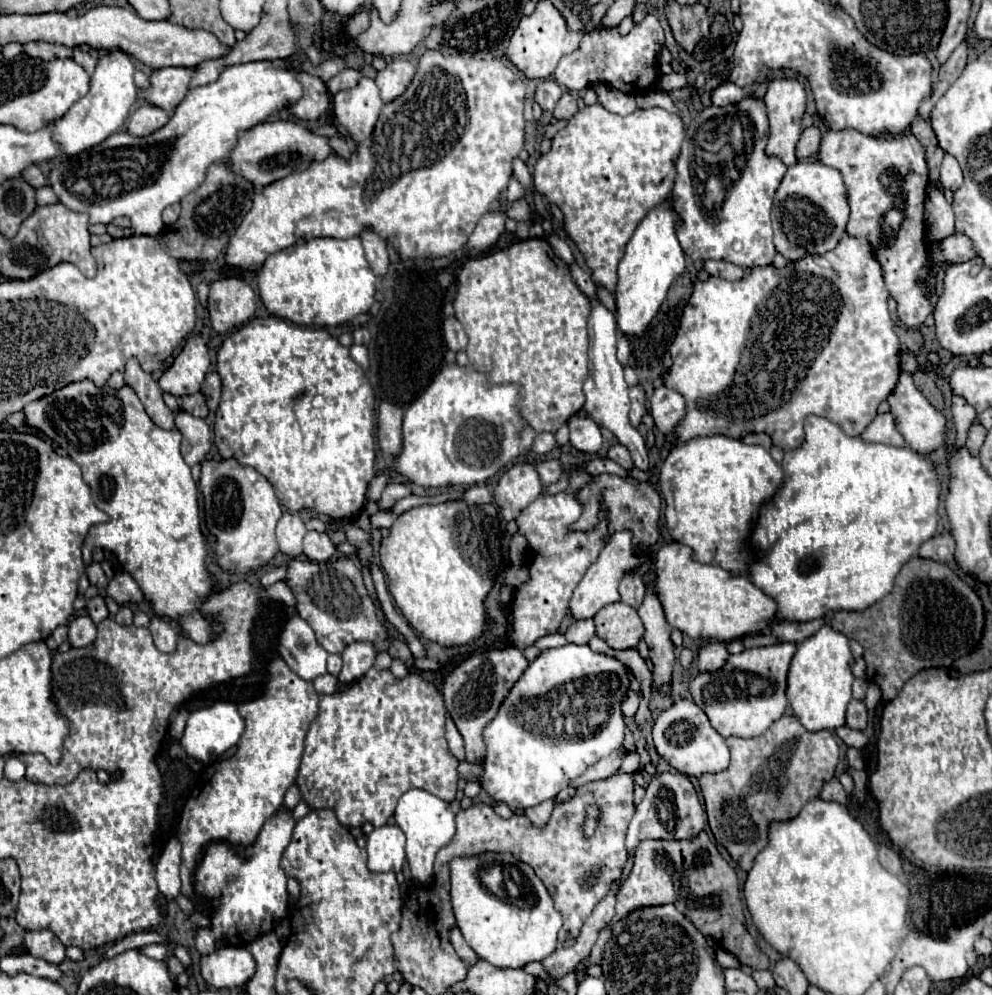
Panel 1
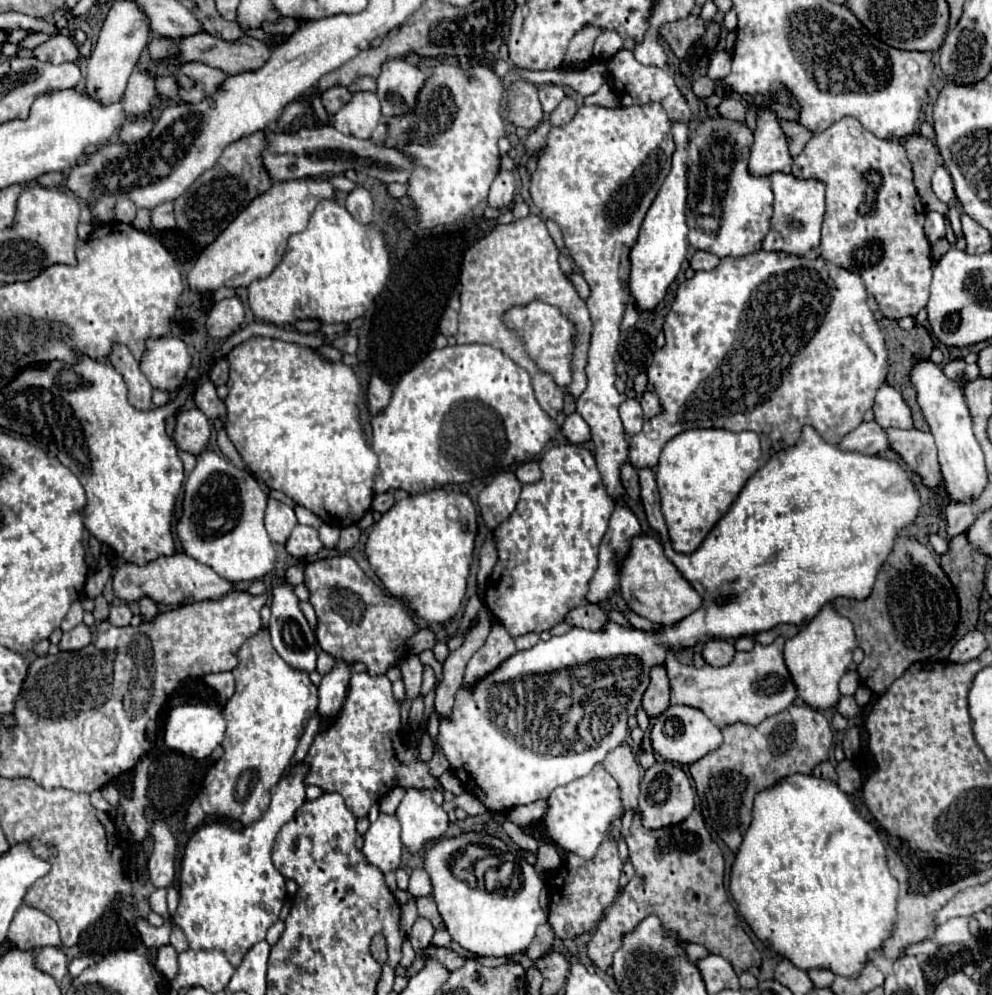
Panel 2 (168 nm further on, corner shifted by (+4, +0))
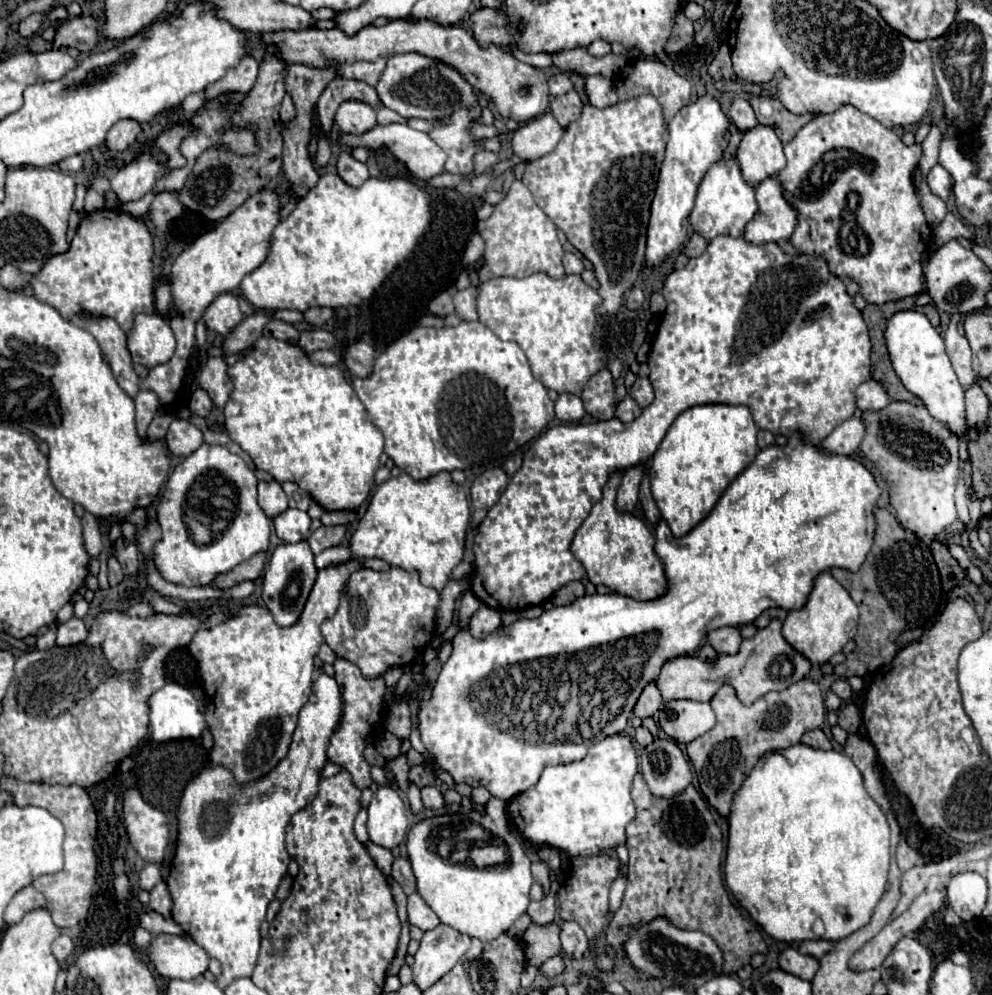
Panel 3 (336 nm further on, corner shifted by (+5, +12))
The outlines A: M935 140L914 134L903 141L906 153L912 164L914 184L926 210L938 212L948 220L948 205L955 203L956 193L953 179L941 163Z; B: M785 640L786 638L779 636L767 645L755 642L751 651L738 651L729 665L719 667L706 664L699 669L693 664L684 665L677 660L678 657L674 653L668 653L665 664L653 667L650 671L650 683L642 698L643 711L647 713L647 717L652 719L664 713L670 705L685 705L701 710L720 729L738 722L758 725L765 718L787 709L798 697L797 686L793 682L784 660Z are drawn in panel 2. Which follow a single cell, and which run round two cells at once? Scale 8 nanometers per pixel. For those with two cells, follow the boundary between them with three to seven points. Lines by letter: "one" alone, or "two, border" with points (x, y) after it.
A: two, border (941, 163), (934, 169), (932, 174), (931, 190), (938, 200), (948, 204)
B: two, border (664, 665), (668, 677), (670, 704)

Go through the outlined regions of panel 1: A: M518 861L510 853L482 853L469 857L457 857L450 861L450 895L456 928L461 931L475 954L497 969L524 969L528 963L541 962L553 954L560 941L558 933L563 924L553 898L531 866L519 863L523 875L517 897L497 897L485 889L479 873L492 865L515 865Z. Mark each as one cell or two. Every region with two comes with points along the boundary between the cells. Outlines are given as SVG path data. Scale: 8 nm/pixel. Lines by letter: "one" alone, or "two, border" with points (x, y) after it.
A: one

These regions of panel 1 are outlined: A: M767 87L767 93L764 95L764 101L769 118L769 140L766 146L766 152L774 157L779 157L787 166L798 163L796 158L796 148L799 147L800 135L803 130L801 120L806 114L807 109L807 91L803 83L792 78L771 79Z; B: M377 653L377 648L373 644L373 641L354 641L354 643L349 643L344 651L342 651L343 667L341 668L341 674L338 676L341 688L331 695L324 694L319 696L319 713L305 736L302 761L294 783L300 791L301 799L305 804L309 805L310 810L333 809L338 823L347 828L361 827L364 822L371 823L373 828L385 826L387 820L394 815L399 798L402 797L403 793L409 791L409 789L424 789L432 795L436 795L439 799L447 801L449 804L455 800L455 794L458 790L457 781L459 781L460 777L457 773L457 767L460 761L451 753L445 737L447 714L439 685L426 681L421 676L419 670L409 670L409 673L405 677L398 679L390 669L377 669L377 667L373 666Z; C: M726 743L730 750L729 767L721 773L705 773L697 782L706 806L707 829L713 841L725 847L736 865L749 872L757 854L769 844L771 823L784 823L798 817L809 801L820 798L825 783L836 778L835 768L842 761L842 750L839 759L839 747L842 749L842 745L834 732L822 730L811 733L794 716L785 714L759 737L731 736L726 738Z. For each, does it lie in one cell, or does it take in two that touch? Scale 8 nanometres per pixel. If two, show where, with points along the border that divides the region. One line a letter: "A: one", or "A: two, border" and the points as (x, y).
A: one
B: two, border (374, 666), (371, 666), (359, 678), (341, 686)
C: one

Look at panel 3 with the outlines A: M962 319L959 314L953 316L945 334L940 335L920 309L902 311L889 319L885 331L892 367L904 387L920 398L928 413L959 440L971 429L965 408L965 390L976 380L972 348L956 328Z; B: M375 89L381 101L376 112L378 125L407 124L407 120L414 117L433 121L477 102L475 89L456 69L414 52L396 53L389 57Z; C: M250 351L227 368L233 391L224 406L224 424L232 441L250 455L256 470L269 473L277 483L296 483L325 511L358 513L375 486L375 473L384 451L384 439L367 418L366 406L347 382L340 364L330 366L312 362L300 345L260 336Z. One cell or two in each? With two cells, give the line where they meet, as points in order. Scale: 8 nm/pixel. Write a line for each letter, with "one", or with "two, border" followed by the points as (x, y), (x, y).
A: two, border (942, 335), (944, 350), (964, 390)
B: two, border (380, 105), (387, 106), (407, 119)
C: one

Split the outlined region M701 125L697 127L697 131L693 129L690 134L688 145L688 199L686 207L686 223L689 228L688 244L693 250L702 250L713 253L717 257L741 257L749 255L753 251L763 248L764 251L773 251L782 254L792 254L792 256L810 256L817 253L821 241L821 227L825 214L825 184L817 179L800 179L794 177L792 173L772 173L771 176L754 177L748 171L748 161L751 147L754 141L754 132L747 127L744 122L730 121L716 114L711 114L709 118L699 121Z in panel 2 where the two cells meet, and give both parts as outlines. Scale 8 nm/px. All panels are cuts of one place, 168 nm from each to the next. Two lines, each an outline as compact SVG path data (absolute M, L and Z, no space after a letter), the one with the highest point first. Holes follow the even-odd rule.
M711 114L709 118L699 121L701 125L697 127L697 131L693 129L690 134L690 140L688 145L688 199L686 207L686 223L689 228L688 232L688 244L693 250L702 250L713 253L717 257L741 257L749 255L753 251L761 249L761 241L764 241L765 235L770 228L770 221L773 213L772 203L774 201L774 195L771 190L771 180L769 176L754 177L752 173L748 171L748 161L751 147L754 141L754 132L747 127L748 125L744 122L730 121L716 114Z
M772 173L771 190L774 195L770 228L761 248L792 256L810 256L817 253L821 241L821 227L825 214L825 184L817 179L800 179L792 173Z

